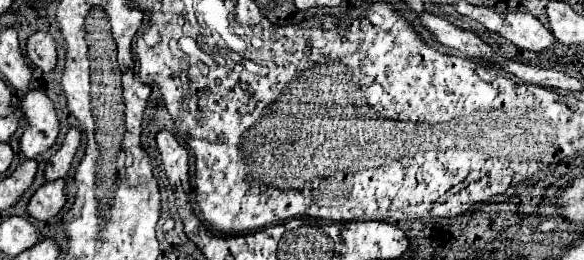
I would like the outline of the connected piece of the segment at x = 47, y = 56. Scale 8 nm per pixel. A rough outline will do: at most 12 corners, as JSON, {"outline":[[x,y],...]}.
{"outline":[[49,33],[27,39],[27,59],[33,67],[53,71],[57,41]]}

